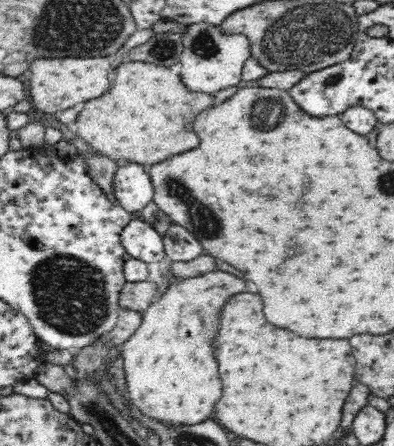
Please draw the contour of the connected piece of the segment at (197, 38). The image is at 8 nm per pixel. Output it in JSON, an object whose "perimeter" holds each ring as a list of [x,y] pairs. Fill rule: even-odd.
{"perimeter":[[[206,22],[189,24],[186,26],[186,31],[182,35],[183,51],[179,58],[182,67],[179,75],[190,90],[212,95],[218,92],[218,90],[224,90],[224,88],[230,88],[230,86],[237,86],[237,84],[240,84],[241,70],[244,68],[246,60],[251,57],[250,41],[246,35],[227,35],[222,33],[222,27],[220,27],[220,25],[207,24]]]}

